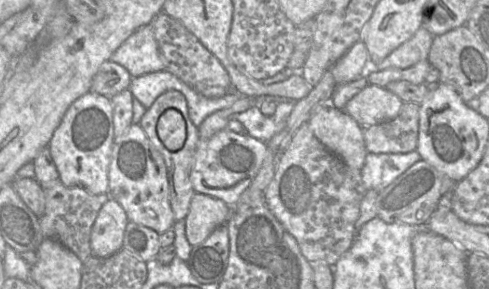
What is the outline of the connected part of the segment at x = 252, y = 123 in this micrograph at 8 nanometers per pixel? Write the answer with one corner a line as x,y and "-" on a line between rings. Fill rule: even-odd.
286,101
286,102
277,102
276,111
271,116
264,115
258,107
253,106
247,109
244,112
240,113
233,113
230,116
230,119
235,119
240,122
244,129
245,133
249,136
252,136
258,140
263,142
269,141
276,133
280,132
286,125
288,117
293,109
293,105

